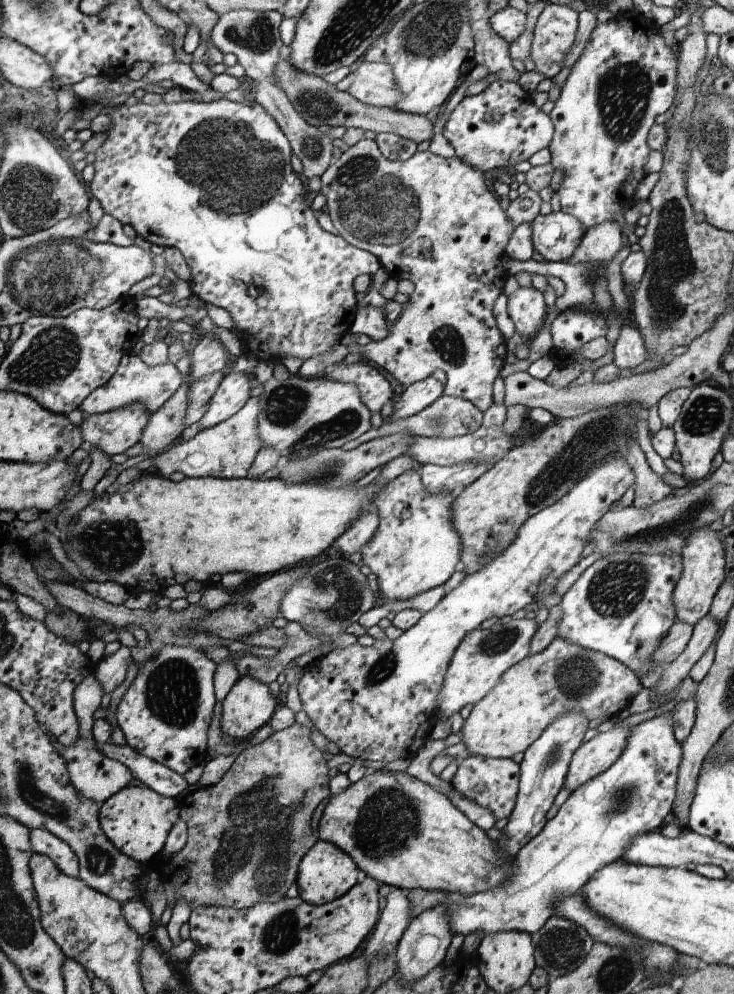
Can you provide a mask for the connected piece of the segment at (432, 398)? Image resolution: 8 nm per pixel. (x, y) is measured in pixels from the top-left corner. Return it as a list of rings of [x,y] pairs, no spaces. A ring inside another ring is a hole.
[[[432,376],[408,386],[394,402],[394,413],[387,423],[394,423],[419,414],[443,396],[443,388],[444,385]]]

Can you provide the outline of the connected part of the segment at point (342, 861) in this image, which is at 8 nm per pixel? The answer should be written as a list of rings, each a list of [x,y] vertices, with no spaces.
[[[320,840],[312,846],[312,854],[304,858],[304,866],[300,866],[300,882],[297,883],[299,897],[312,905],[323,905],[344,896],[358,884],[358,868],[346,851],[342,851],[334,843]]]

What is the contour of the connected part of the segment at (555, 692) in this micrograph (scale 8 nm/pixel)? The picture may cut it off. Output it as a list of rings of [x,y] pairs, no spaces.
[[[559,637],[539,654],[530,654],[518,665],[512,666],[500,678],[498,685],[483,699],[474,705],[468,719],[462,726],[462,743],[471,756],[490,759],[512,759],[515,754],[524,753],[544,733],[557,717],[568,711],[583,711],[589,720],[606,716],[618,716],[628,709],[633,699],[641,692],[642,684],[638,675],[618,659],[599,651],[582,649],[580,646],[562,641]]]

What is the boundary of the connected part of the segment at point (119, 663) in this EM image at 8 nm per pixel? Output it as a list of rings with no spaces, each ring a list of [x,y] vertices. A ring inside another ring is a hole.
[[[121,646],[117,652],[102,658],[96,664],[95,678],[103,689],[103,695],[112,693],[126,680],[126,669],[131,660],[130,648]]]

